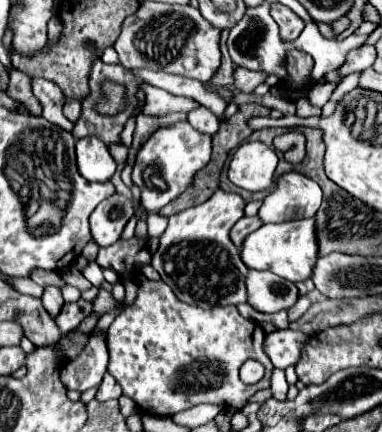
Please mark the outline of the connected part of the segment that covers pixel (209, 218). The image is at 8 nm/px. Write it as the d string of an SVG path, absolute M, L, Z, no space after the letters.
M217 188L207 202L169 218L169 226L161 236L161 246L157 254L153 254L151 266L159 272L161 280L173 288L177 298L201 308L247 302L247 266L241 260L239 248L229 238L233 224L243 218L243 208L245 200L239 194Z

